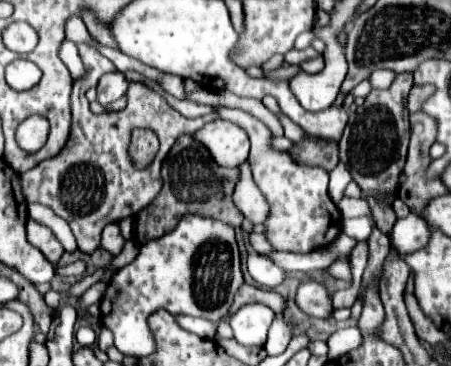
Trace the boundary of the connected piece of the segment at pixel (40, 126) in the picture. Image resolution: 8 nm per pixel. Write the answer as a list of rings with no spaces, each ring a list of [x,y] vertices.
[[[32,115],[20,123],[16,131],[16,141],[22,149],[36,151],[46,143],[46,133],[48,133],[48,121],[44,117]]]

